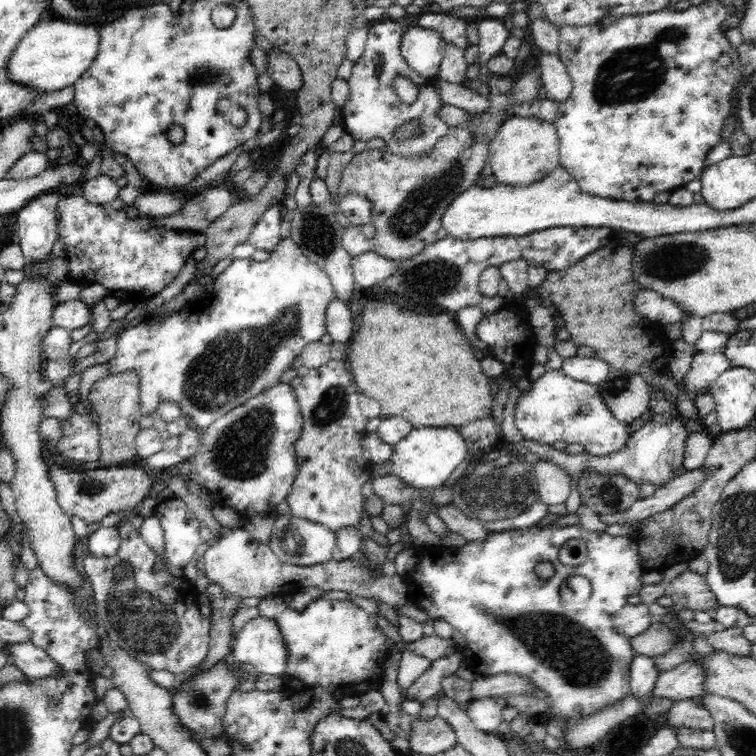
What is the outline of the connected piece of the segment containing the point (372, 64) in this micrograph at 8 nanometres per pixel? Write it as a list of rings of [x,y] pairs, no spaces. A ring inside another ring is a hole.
[[[396,19],[378,22],[369,28],[368,41],[362,58],[354,64],[352,76],[348,78],[348,101],[342,116],[344,132],[354,140],[367,142],[373,138],[382,138],[387,150],[392,154],[424,155],[428,154],[439,138],[448,134],[449,126],[438,116],[438,109],[445,105],[438,99],[437,89],[431,80],[412,71],[404,61],[400,51],[401,39],[406,28]],[[397,76],[412,80],[416,87],[422,89],[413,104],[405,104],[394,92],[392,83]],[[416,120],[416,132],[404,140],[393,140],[394,131],[405,122]],[[420,133],[420,136],[417,134]]]

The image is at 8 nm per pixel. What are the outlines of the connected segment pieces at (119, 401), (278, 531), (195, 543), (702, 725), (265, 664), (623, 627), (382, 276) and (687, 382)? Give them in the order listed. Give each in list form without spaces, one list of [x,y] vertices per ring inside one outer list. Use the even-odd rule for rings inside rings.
[[[134,371],[108,375],[95,382],[87,398],[99,414],[100,458],[98,465],[129,466],[137,462],[135,438],[140,428],[140,376]]]
[[[286,514],[275,519],[269,546],[274,555],[286,564],[302,567],[323,565],[323,562],[333,560],[336,534],[316,522],[309,522]]]
[[[178,497],[160,502],[154,516],[160,518],[164,530],[168,562],[183,570],[196,558],[196,550],[203,542],[199,534],[201,523]]]
[[[694,699],[674,701],[666,715],[669,727],[674,730],[678,727],[690,727],[706,732],[714,730],[714,719],[710,711],[698,707]]]
[[[258,616],[244,624],[232,638],[230,650],[238,663],[258,675],[282,675],[289,662],[289,651],[280,627],[273,618]]]
[[[642,602],[637,605],[628,603],[613,615],[612,628],[625,638],[632,639],[648,630],[652,623],[647,605]]]
[[[370,250],[360,256],[353,256],[352,268],[356,290],[365,292],[390,278],[398,270],[398,261],[376,254]]]
[[[696,353],[689,370],[683,376],[683,389],[690,398],[710,388],[715,380],[730,368],[730,361],[724,353]]]

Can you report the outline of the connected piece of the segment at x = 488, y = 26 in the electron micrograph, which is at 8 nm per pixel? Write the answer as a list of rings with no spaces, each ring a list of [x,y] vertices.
[[[486,16],[479,24],[480,53],[476,59],[478,65],[487,65],[492,56],[502,55],[502,46],[512,34],[506,29],[504,19]]]

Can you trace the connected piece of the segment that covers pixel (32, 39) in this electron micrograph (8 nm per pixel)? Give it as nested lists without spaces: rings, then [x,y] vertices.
[[[62,18],[42,21],[22,38],[10,56],[8,80],[33,90],[39,97],[73,86],[96,59],[100,40],[99,27],[95,24],[81,24]]]

